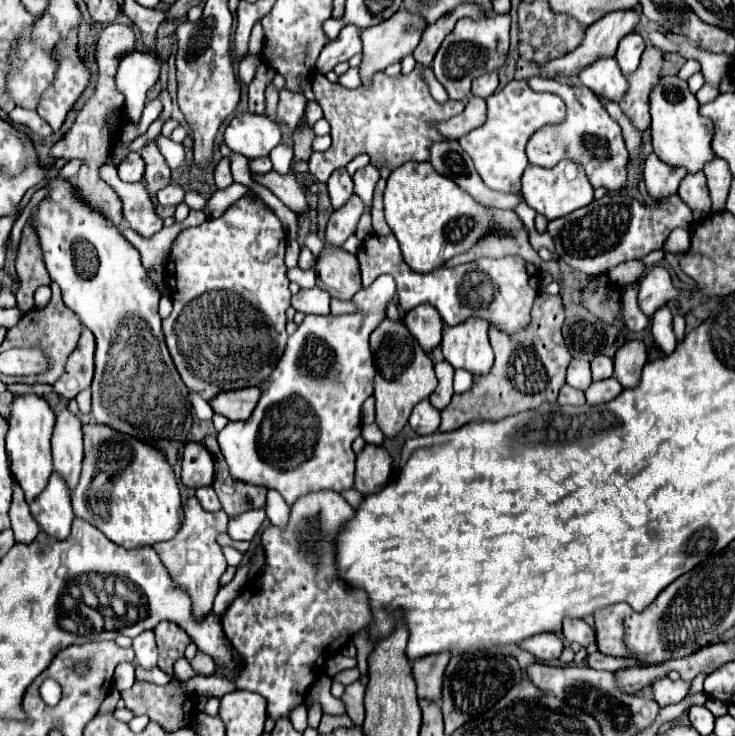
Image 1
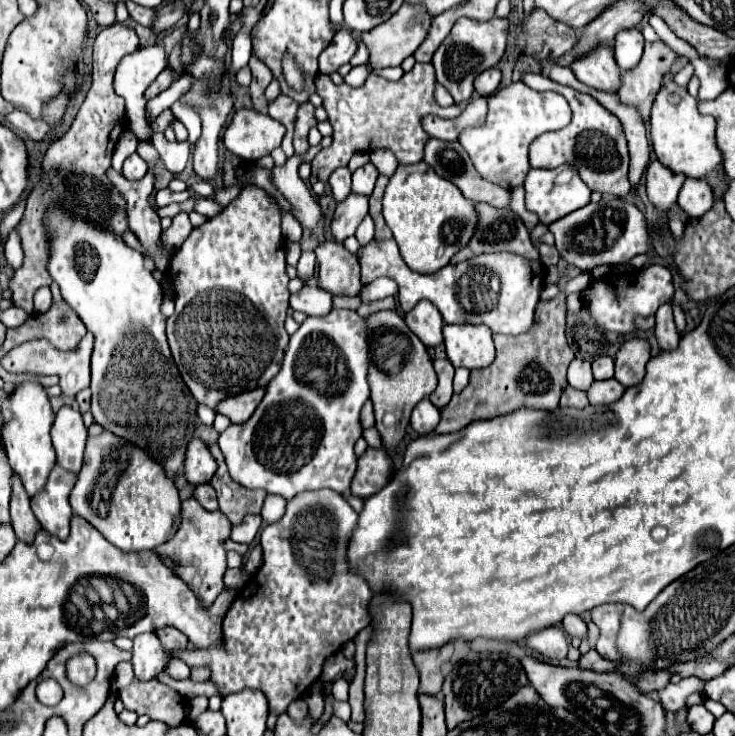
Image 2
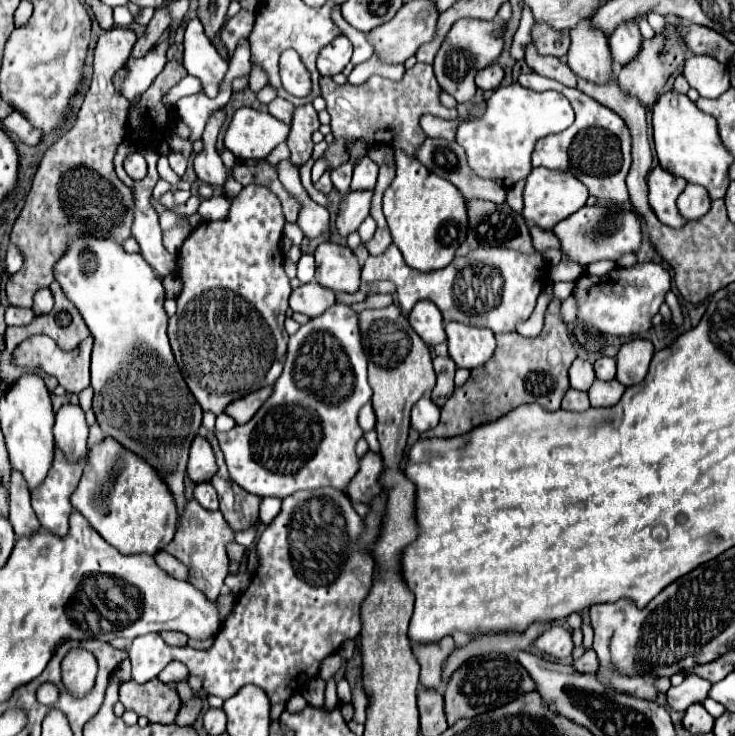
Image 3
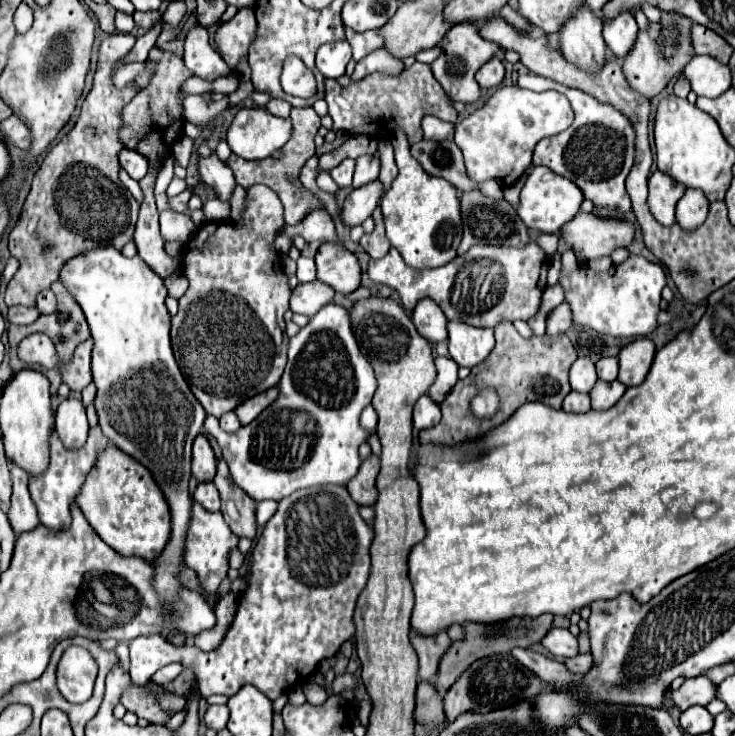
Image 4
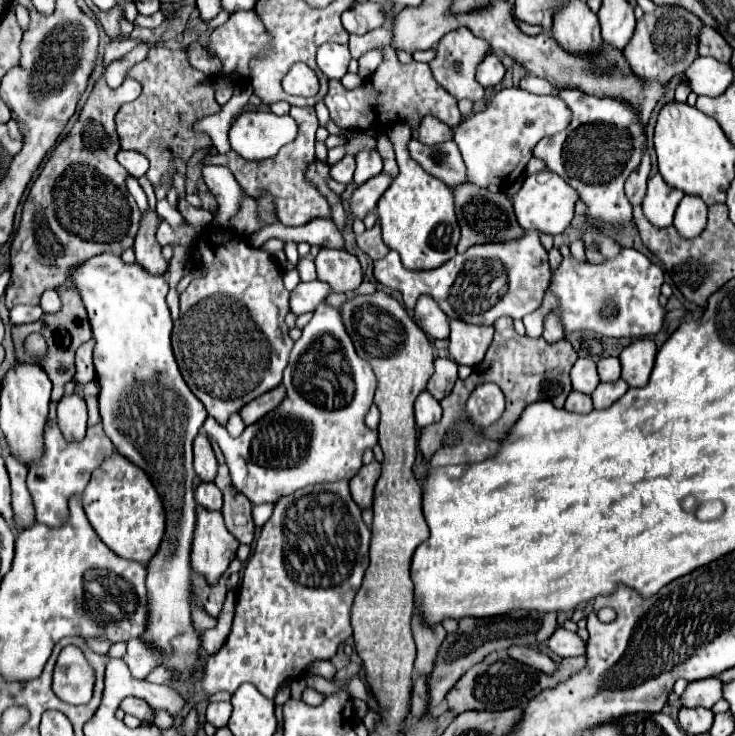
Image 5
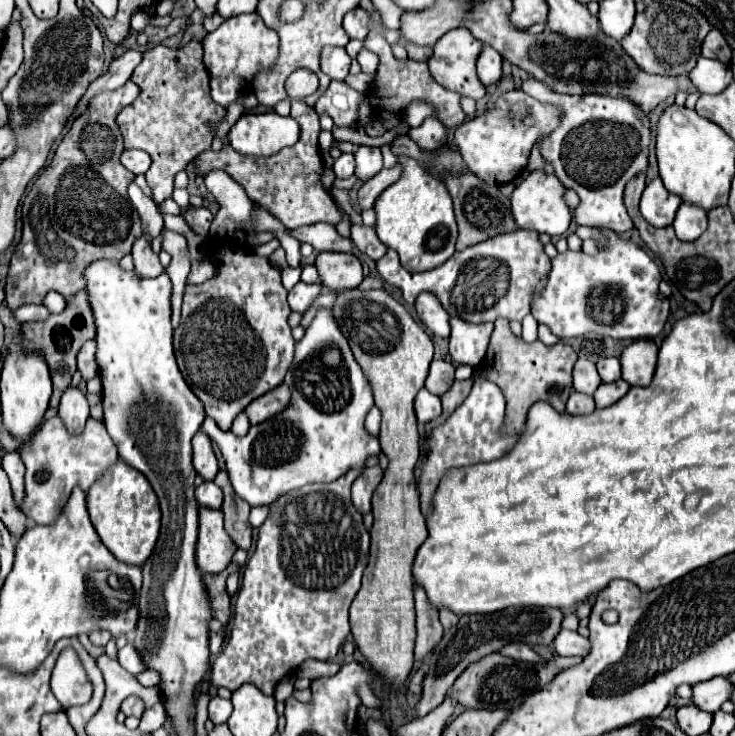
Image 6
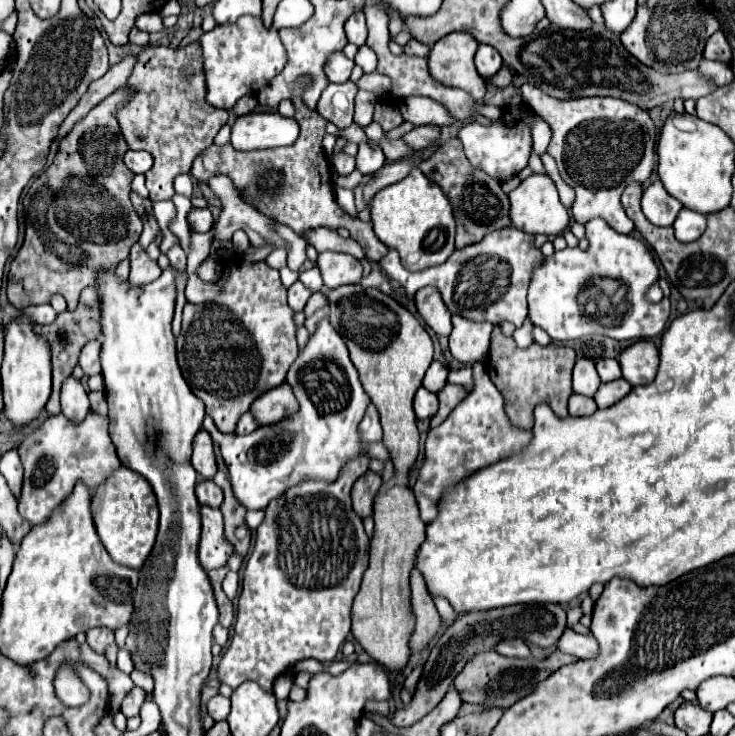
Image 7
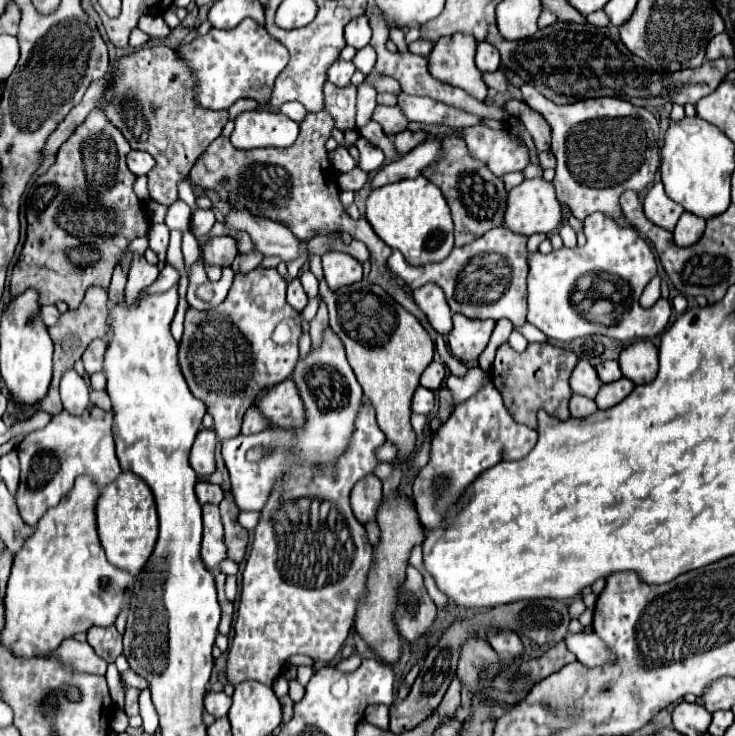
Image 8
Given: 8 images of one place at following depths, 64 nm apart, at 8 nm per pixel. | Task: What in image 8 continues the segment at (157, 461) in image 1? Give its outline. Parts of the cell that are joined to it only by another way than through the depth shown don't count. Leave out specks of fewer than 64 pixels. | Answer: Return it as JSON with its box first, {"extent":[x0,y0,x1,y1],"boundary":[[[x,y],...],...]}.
{"extent":[96,472,158,574],"boundary":[[[122,472],[116,482],[102,488],[96,502],[96,524],[108,560],[130,574],[138,574],[150,558],[158,538],[158,514],[148,484],[132,472]]]}

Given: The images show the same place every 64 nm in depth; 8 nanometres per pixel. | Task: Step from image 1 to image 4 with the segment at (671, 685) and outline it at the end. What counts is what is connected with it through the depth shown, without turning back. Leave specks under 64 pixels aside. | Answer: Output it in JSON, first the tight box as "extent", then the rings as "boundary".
{"extent":[672,676,716,712],"boundary":[[[696,676],[696,678],[686,678],[678,690],[672,690],[672,700],[684,712],[694,704],[706,706],[714,698],[714,694],[716,694],[716,684],[710,682],[706,676]]]}

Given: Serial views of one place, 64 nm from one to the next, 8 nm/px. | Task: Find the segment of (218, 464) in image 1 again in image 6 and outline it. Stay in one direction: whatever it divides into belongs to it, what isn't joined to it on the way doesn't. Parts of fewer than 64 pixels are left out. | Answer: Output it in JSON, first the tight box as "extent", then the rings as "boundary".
{"extent":[214,470,252,550],"boundary":[[[220,470],[220,472],[216,474],[214,482],[216,482],[216,484],[222,488],[222,492],[224,492],[222,512],[224,512],[226,532],[228,532],[230,538],[238,544],[238,548],[250,550],[250,546],[252,546],[252,524],[248,522],[250,506],[234,494],[226,470]]]}

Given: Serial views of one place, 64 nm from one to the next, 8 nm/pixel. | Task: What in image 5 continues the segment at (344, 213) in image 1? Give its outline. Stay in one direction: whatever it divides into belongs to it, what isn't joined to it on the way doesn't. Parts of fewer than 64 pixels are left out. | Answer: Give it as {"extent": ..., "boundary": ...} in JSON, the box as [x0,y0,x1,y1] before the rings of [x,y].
{"extent":[350,174,392,220],"boundary":[[[378,174],[378,176],[370,178],[364,186],[358,186],[354,190],[352,198],[350,198],[350,214],[352,214],[352,218],[364,220],[364,216],[376,208],[380,196],[390,186],[390,182],[392,182],[390,176]]]}

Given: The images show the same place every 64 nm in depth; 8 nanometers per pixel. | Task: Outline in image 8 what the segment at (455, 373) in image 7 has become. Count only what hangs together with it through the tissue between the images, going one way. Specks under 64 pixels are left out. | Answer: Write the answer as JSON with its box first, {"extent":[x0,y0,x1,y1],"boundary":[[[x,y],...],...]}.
{"extent":[446,368,488,402],"boundary":[[[468,368],[468,372],[462,378],[460,376],[448,376],[446,386],[452,388],[452,394],[456,396],[456,400],[464,402],[470,396],[474,396],[478,392],[478,388],[486,382],[488,382],[486,372],[482,372],[480,368]]]}

